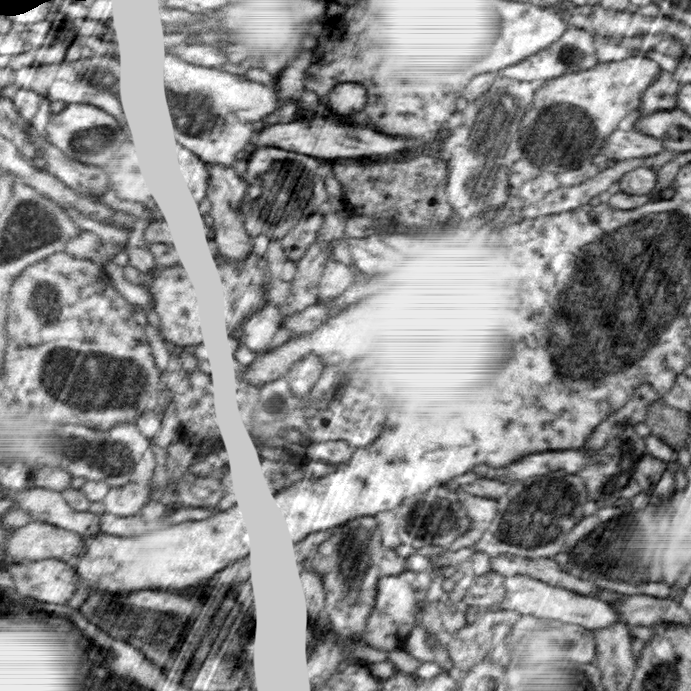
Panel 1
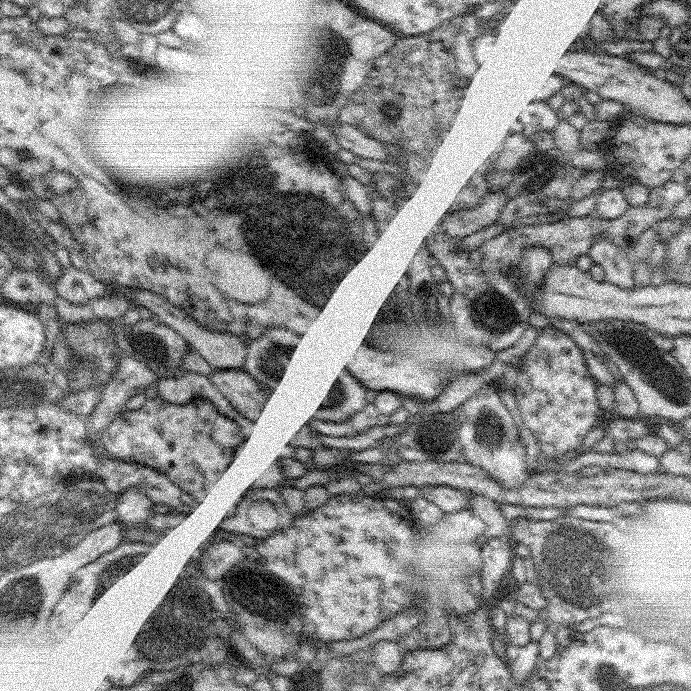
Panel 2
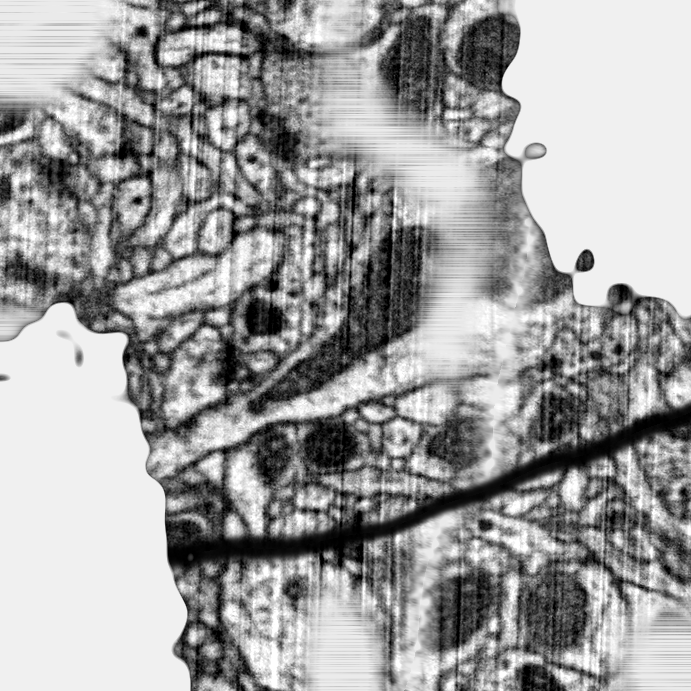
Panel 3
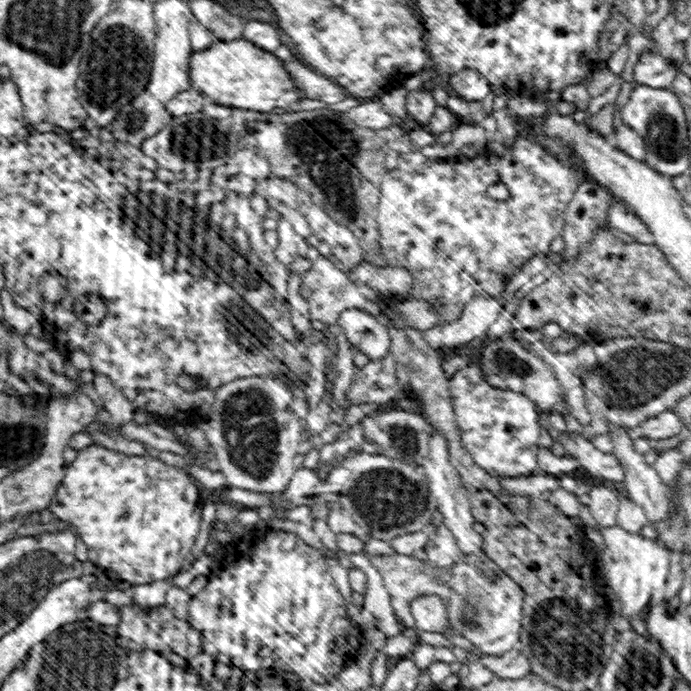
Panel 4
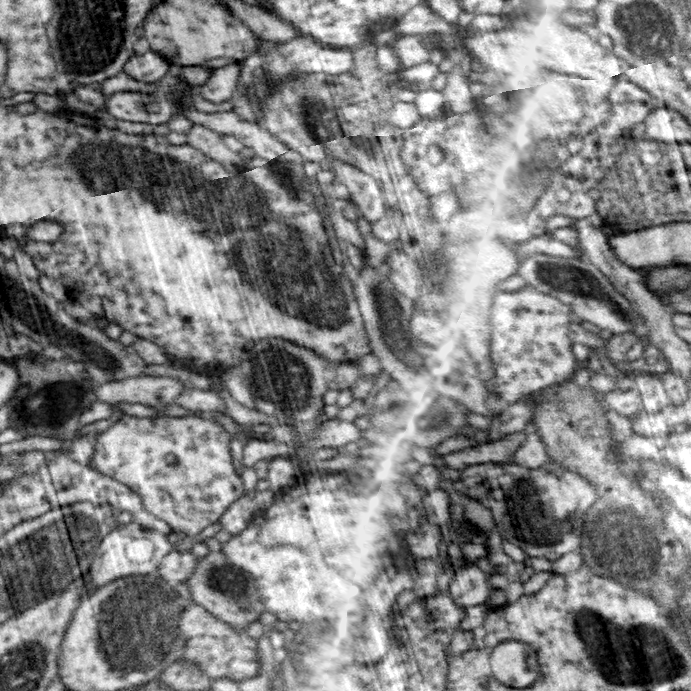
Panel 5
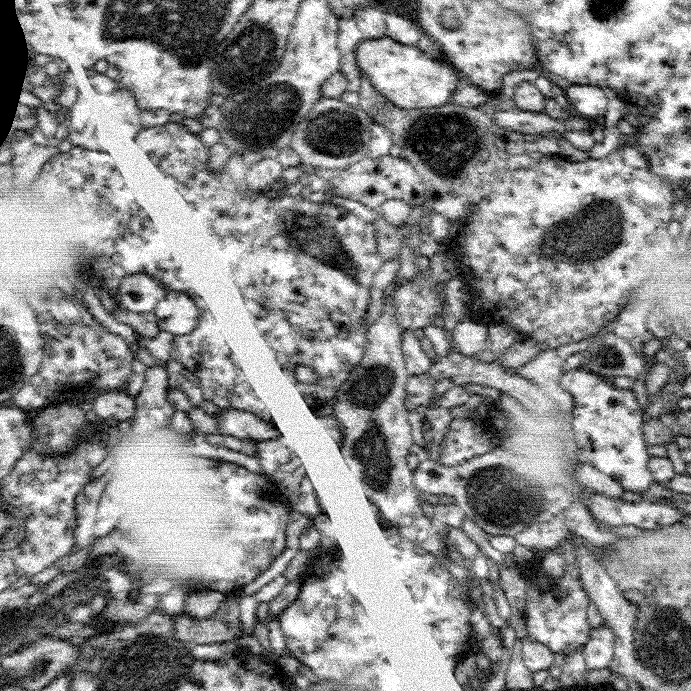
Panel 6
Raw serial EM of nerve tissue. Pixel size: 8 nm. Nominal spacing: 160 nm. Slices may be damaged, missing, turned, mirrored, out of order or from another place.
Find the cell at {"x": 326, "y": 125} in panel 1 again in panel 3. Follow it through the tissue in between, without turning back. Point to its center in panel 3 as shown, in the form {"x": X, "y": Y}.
{"x": 175, "y": 48}

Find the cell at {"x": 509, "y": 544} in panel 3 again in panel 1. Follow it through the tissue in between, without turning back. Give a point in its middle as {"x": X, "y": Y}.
{"x": 526, "y": 596}

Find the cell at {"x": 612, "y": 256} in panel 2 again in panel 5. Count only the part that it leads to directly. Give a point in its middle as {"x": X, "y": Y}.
{"x": 631, "y": 284}

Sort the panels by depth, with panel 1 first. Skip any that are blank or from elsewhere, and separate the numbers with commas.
1, 3, 2, 5, 4, 6

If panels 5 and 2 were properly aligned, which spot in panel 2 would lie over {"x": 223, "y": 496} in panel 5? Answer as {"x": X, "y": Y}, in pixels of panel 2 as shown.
{"x": 255, "y": 502}

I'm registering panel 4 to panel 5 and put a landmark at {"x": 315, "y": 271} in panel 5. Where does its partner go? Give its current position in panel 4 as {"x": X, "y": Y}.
{"x": 285, "y": 324}

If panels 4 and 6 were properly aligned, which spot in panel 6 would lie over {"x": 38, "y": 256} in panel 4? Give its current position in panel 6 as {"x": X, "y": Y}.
{"x": 124, "y": 255}

